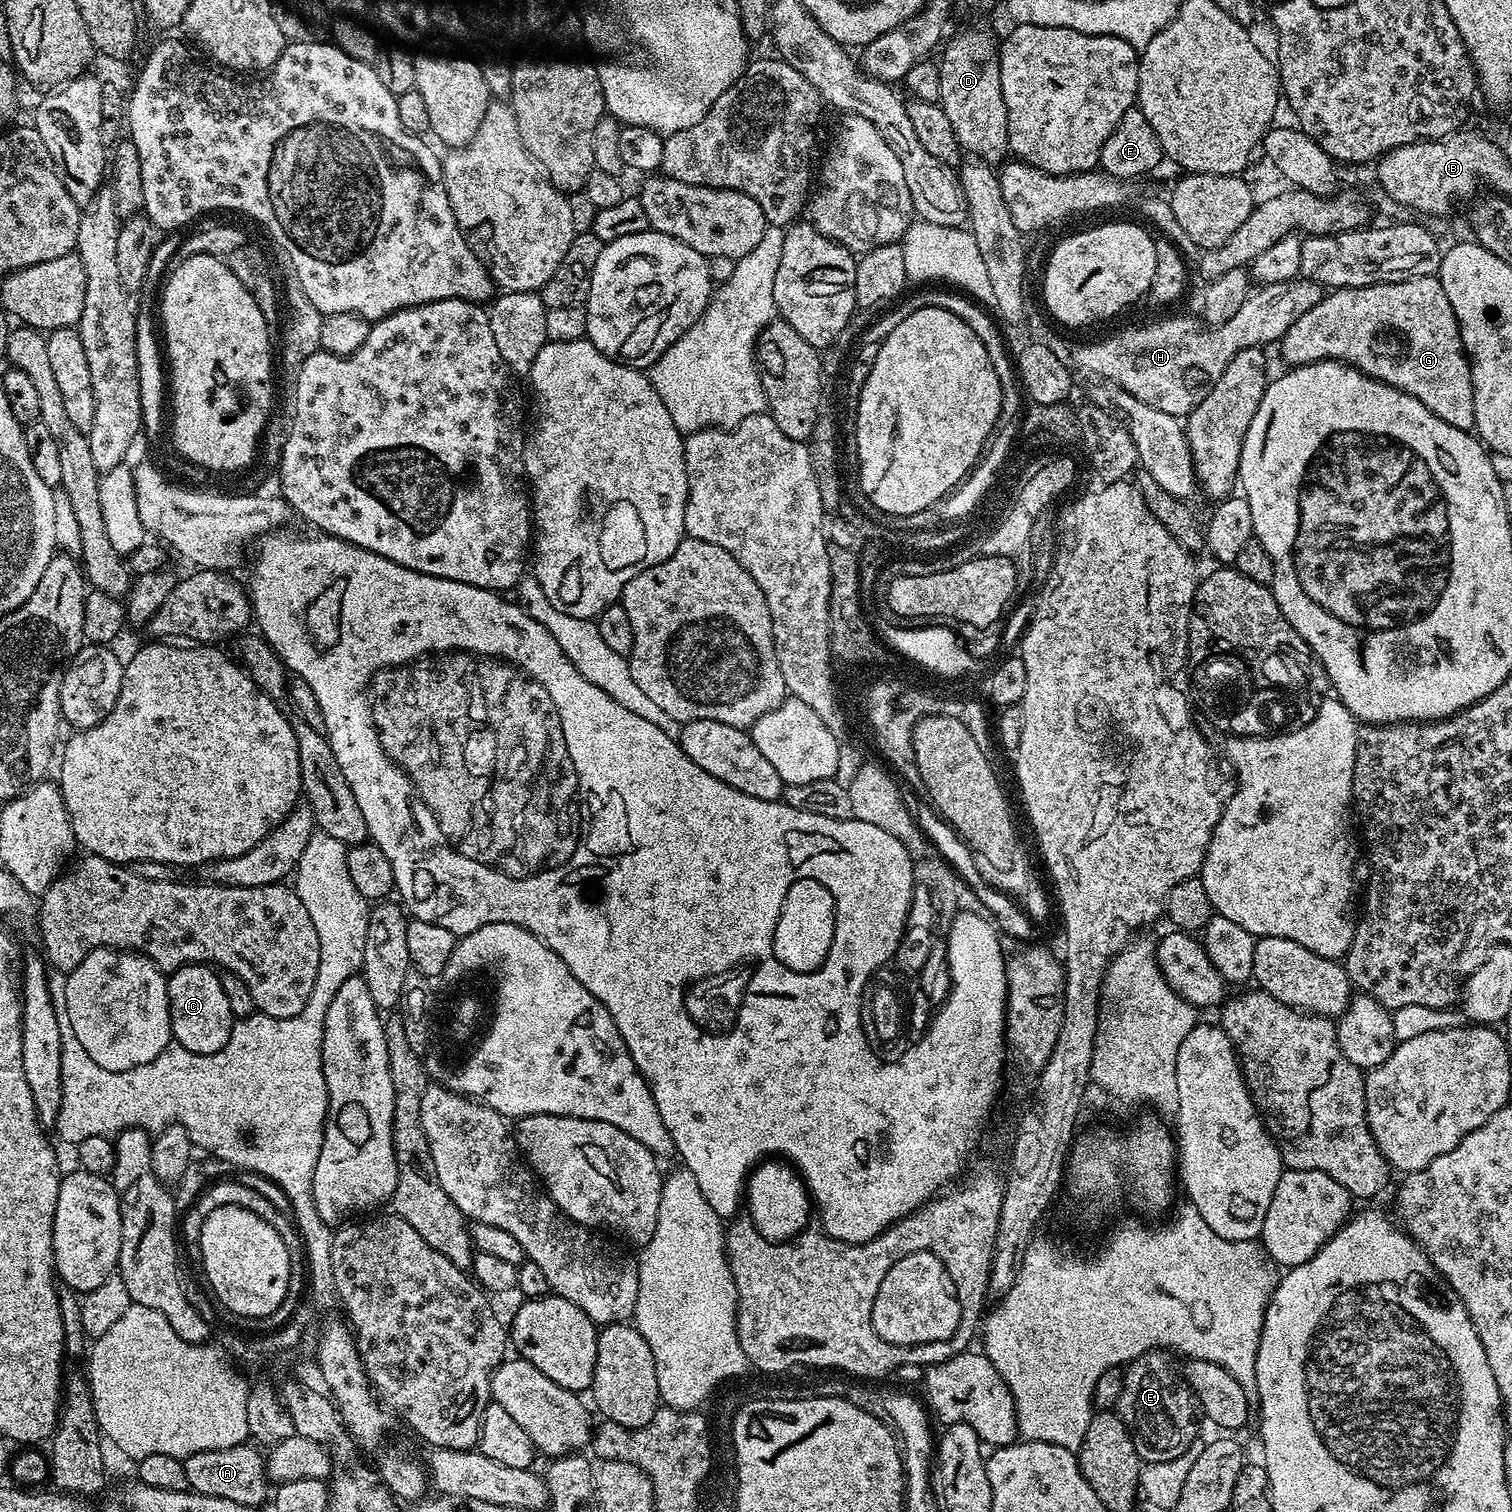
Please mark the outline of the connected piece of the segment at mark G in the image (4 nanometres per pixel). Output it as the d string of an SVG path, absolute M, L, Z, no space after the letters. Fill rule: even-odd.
M1439 275L1419 276L1418 278L1410 278L1406 282L1394 282L1393 284L1375 284L1365 288L1338 288L1329 291L1324 299L1318 302L1318 306L1314 306L1314 310L1306 310L1306 314L1302 314L1302 318L1298 318L1298 322L1294 322L1294 326L1290 326L1290 330L1286 330L1283 340L1279 341L1279 348L1281 354L1284 355L1285 365L1313 364L1319 360L1341 360L1348 367L1356 368L1362 374L1366 374L1386 386L1394 386L1406 394L1418 398L1418 402L1422 402L1422 406L1426 406L1426 410L1430 410L1430 414L1442 418L1442 422L1450 422L1450 426L1458 426L1458 430L1466 430L1467 432L1472 432L1475 429L1472 361L1468 359L1464 349L1460 323L1454 314L1454 306L1450 306L1450 298L1446 298L1446 290L1442 290Z

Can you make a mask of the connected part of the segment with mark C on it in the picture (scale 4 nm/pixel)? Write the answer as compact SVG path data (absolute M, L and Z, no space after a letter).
M187 964L185 968L180 968L167 977L168 982L168 1005L170 1006L170 1026L172 1027L172 1038L175 1043L182 1045L186 1050L190 1050L194 1054L214 1054L218 1050L222 1050L226 1046L226 1042L232 1033L234 1017L230 1010L230 1001L226 999L226 990L222 990L222 982L215 967L206 964Z

